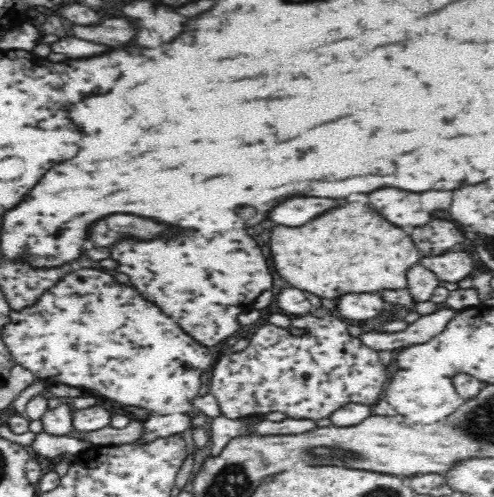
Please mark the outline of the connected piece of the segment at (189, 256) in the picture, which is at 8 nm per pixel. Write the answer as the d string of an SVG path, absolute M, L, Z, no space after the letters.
M232 230L226 232L226 240L222 234L214 238L204 238L200 232L186 232L184 238L168 240L168 244L162 240L156 242L122 242L112 248L112 259L120 262L115 270L120 270L130 276L130 283L144 295L152 299L164 313L177 320L178 325L190 333L196 341L204 346L218 346L230 336L234 336L242 327L237 317L242 312L252 310L252 306L258 296L264 290L272 288L272 274L260 254L260 248L256 242L244 232L244 230Z

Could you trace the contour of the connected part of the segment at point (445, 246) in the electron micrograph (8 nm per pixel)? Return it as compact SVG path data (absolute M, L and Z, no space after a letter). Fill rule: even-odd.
M432 220L422 228L412 230L412 240L422 256L438 256L452 251L458 244L464 244L469 236L462 234L454 222Z

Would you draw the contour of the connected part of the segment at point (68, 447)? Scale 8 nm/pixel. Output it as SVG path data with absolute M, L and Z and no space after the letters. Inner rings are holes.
M46 431L36 434L30 450L34 455L52 459L63 455L79 455L90 450L93 444L70 435L55 435Z

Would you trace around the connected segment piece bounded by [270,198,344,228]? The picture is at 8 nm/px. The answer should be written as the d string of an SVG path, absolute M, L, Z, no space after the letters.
M294 198L292 202L286 202L278 210L274 210L274 214L270 214L270 218L280 226L296 228L296 226L308 224L310 220L316 220L320 214L336 210L340 206L344 206L344 202L340 202L340 200L326 200L326 198L298 198L296 200Z

